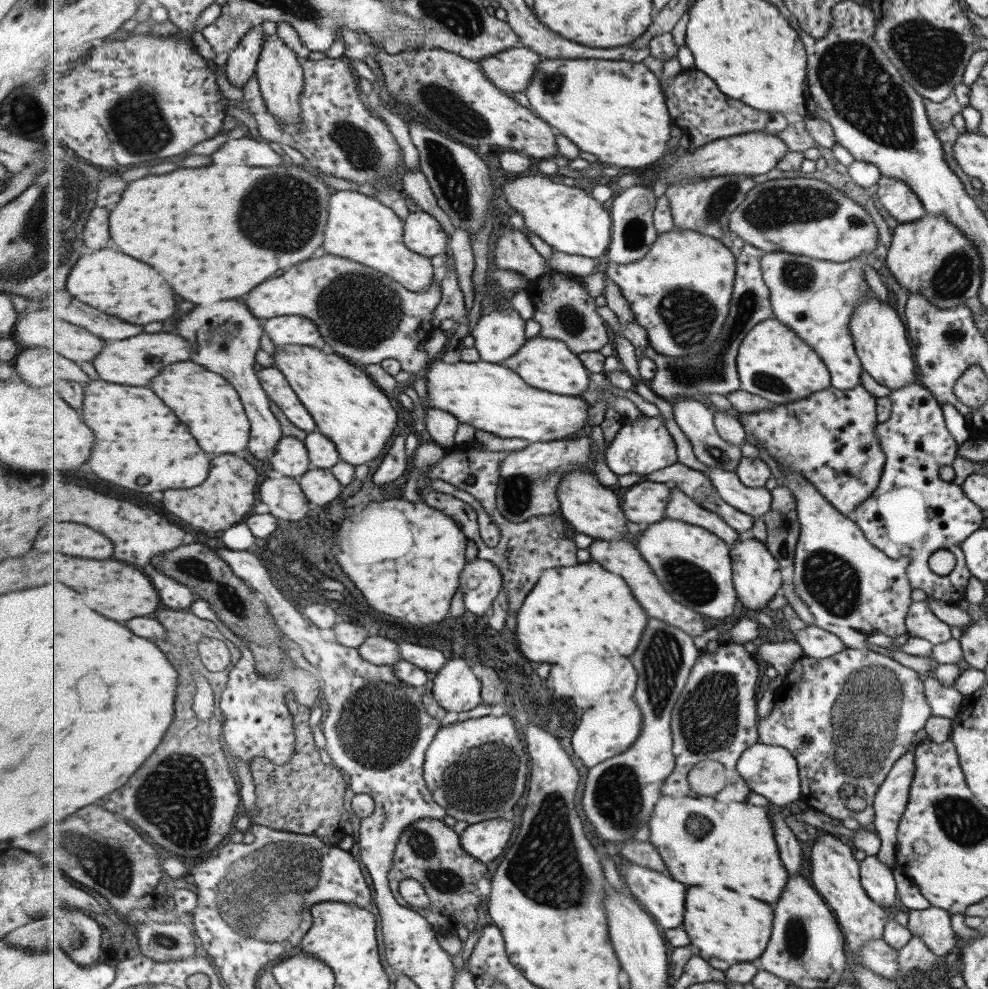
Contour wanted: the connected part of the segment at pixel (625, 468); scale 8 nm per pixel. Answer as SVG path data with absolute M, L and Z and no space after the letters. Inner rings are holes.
M643 417L640 421L633 421L631 424L623 419L621 428L606 448L605 462L616 475L623 476L633 472L640 474L644 479L651 472L663 470L677 463L677 444L669 434L669 430L665 428L664 420L659 417Z

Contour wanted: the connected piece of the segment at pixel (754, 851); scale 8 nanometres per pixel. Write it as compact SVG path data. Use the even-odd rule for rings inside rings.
M665 795L654 808L654 814L648 822L650 842L661 852L668 872L675 880L690 886L719 886L725 896L741 896L741 892L751 892L751 896L767 902L777 902L783 894L785 884L789 883L786 864L781 862L779 842L773 832L774 821L770 819L769 808L755 806L747 801L721 801L712 796L676 797Z

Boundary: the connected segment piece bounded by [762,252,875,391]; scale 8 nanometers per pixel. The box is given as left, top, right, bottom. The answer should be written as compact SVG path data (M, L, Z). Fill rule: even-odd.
M769 252L762 259L762 272L770 288L775 317L791 327L811 345L811 348L821 357L823 365L829 370L830 386L842 391L857 387L860 384L862 372L861 362L858 360L853 343L853 335L850 332L850 320L855 314L855 308L859 308L863 300L875 298L865 283L863 263L861 259L847 260L843 263L816 260L787 252Z

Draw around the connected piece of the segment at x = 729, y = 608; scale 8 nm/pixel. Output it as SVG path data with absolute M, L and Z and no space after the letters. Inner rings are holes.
M666 518L648 527L637 538L637 547L674 599L711 618L731 616L740 598L734 585L731 545L722 537L682 520Z

